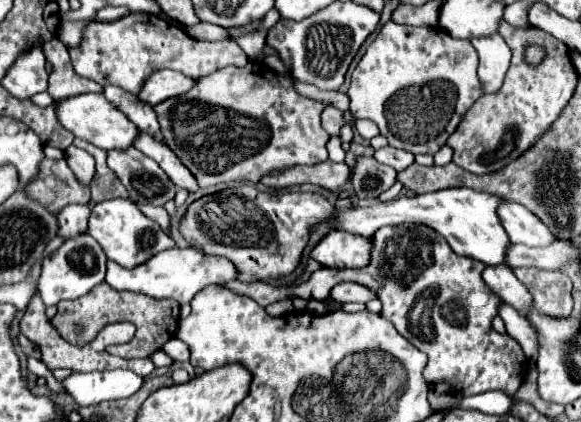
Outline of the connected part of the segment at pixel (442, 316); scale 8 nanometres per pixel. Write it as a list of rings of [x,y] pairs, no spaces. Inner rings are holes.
[[[383,226],[373,236],[373,256],[371,256],[371,264],[365,268],[357,268],[357,270],[321,268],[321,270],[313,272],[307,282],[297,284],[297,286],[283,286],[283,288],[269,286],[263,282],[245,284],[245,282],[237,282],[237,280],[231,280],[231,282],[219,284],[219,286],[227,288],[239,296],[247,296],[265,308],[273,302],[287,300],[287,298],[327,300],[337,282],[363,284],[363,286],[375,290],[379,300],[383,302],[381,316],[387,318],[397,328],[397,332],[401,336],[405,336],[417,350],[427,354],[429,362],[425,368],[425,380],[429,384],[433,384],[437,380],[449,380],[453,384],[453,388],[461,394],[503,390],[505,394],[513,396],[526,376],[528,362],[519,342],[515,342],[507,334],[493,332],[493,328],[491,328],[491,320],[499,314],[501,298],[483,282],[483,278],[481,278],[483,268],[485,268],[483,262],[475,262],[473,258],[467,258],[467,256],[457,256],[451,250],[451,246],[447,244],[447,240],[443,240],[441,234],[435,234],[435,230],[431,230],[427,226],[409,226],[409,228]]]

